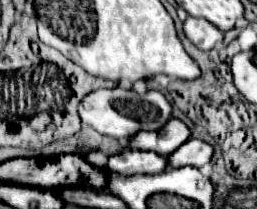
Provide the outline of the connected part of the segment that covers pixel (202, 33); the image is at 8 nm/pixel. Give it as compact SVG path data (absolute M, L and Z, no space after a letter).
M187 16L183 30L185 30L185 36L201 50L211 50L217 42L223 40L223 32L211 22L207 22L205 18Z

